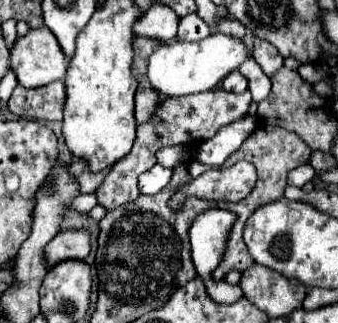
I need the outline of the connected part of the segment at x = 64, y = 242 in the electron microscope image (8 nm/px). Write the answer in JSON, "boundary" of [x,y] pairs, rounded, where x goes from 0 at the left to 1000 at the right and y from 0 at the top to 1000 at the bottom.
{"boundary":[[[210,712],[169,724],[127,774],[139,830],[157,830],[180,805],[251,805],[263,786],[263,724],[251,712]]]}

